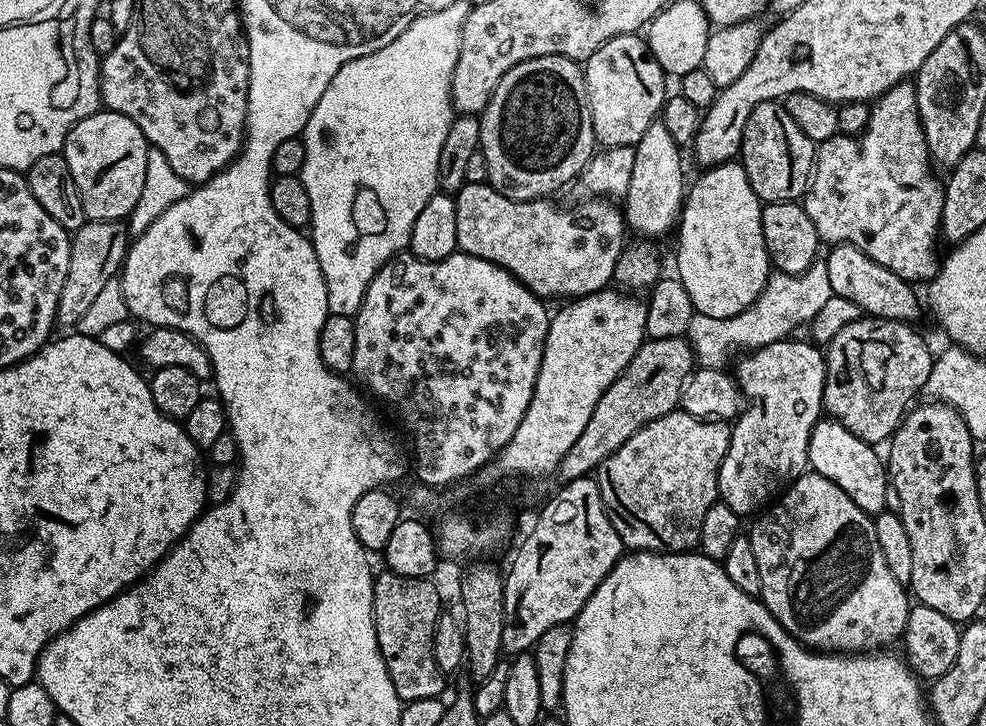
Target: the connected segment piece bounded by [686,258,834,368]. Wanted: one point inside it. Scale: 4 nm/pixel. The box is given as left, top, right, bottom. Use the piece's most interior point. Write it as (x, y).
(787, 300)

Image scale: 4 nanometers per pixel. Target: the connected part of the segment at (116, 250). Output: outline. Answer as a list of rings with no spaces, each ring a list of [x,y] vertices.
[[[89,220],[77,232],[71,233],[70,270],[66,270],[66,282],[62,282],[62,294],[58,294],[56,324],[76,326],[91,306],[101,289],[124,267],[124,257],[130,247],[128,225],[124,220]]]

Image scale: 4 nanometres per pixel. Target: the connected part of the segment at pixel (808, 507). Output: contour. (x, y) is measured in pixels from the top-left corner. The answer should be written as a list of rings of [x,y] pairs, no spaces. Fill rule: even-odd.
[[[809,470],[793,480],[783,495],[769,503],[756,518],[747,538],[754,549],[754,558],[758,558],[762,577],[759,599],[799,644],[813,650],[860,654],[888,646],[895,636],[896,639],[903,637],[910,607],[909,593],[905,585],[890,574],[890,566],[886,566],[886,558],[882,558],[873,517],[862,511],[846,490],[834,486],[830,478],[822,478],[822,474]]]

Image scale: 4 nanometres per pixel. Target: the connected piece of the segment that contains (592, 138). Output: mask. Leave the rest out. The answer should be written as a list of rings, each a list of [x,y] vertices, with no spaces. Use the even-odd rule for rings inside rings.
[[[543,56],[542,58],[530,58],[526,62],[518,62],[514,70],[506,70],[502,74],[502,82],[492,92],[490,102],[484,111],[479,113],[480,118],[480,153],[486,158],[486,170],[488,171],[487,183],[498,189],[500,193],[511,200],[542,200],[551,197],[551,192],[559,190],[563,184],[568,184],[577,179],[584,167],[594,155],[597,147],[596,135],[590,122],[590,110],[588,109],[588,99],[586,98],[586,86],[584,85],[584,70],[577,61],[565,56]]]

